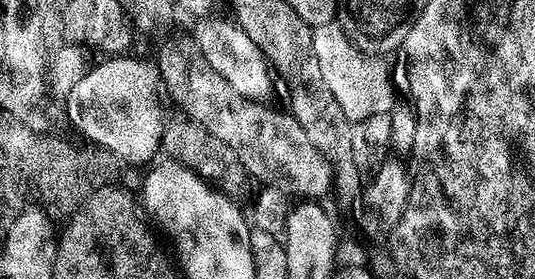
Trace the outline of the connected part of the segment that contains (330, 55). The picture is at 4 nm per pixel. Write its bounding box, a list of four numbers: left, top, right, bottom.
[312,21,395,123]

